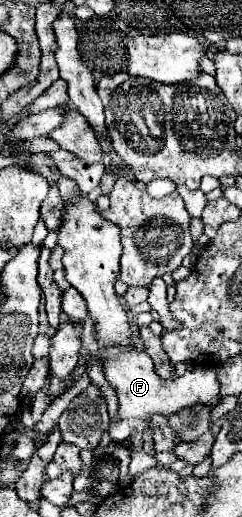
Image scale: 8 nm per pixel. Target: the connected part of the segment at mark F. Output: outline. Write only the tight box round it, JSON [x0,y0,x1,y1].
[100,348,220,418]

